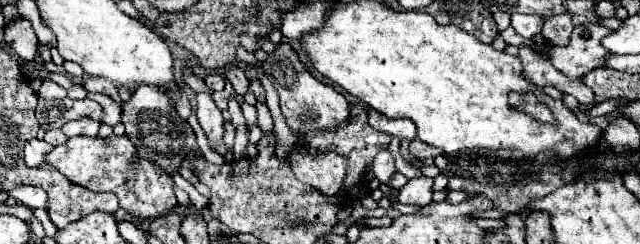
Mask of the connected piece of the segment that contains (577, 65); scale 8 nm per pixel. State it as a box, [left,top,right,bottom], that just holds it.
[549,24,613,78]

